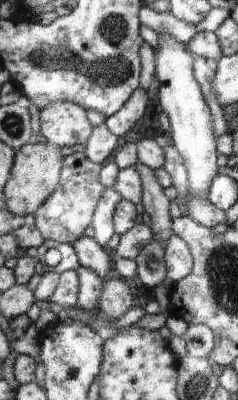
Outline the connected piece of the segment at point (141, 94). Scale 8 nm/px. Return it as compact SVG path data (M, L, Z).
M136 89L130 99L122 105L122 109L111 115L105 121L105 126L116 137L122 140L122 136L130 130L135 130L138 121L142 119L148 106L148 92L144 89Z

